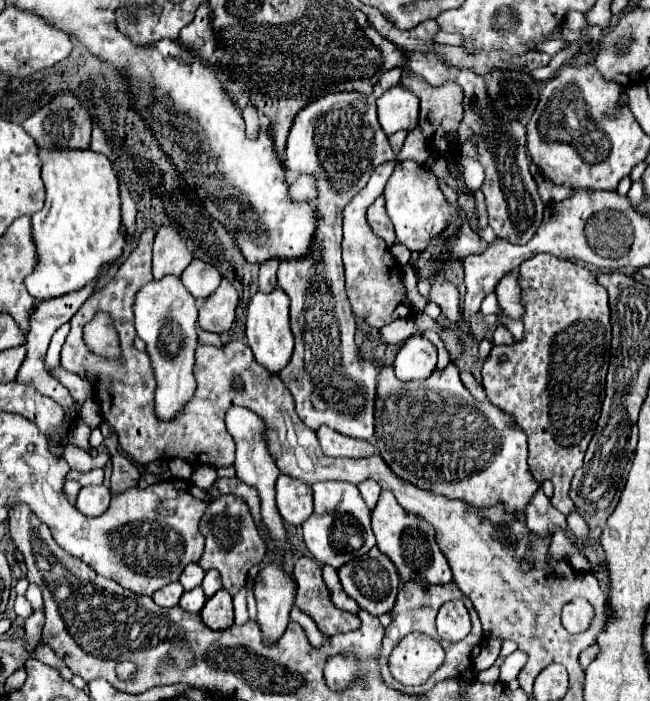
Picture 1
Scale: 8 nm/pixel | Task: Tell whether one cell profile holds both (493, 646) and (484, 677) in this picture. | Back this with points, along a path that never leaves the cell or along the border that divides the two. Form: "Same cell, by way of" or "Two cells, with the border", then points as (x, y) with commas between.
Two cells, with the border (480, 671), (485, 671), (492, 667), (497, 662), (497, 659), (499, 657)

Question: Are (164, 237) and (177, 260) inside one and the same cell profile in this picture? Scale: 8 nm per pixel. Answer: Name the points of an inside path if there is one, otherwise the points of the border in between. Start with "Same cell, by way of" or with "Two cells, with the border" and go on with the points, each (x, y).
Same cell, by way of (173, 249)

